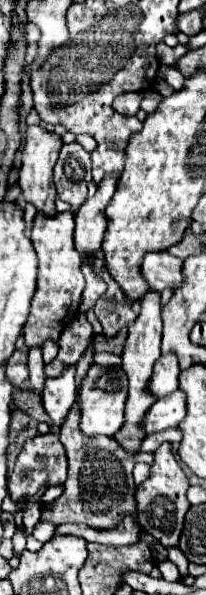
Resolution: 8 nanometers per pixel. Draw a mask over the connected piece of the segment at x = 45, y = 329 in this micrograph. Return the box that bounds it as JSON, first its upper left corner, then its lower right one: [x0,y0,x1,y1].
[23,212,85,346]

